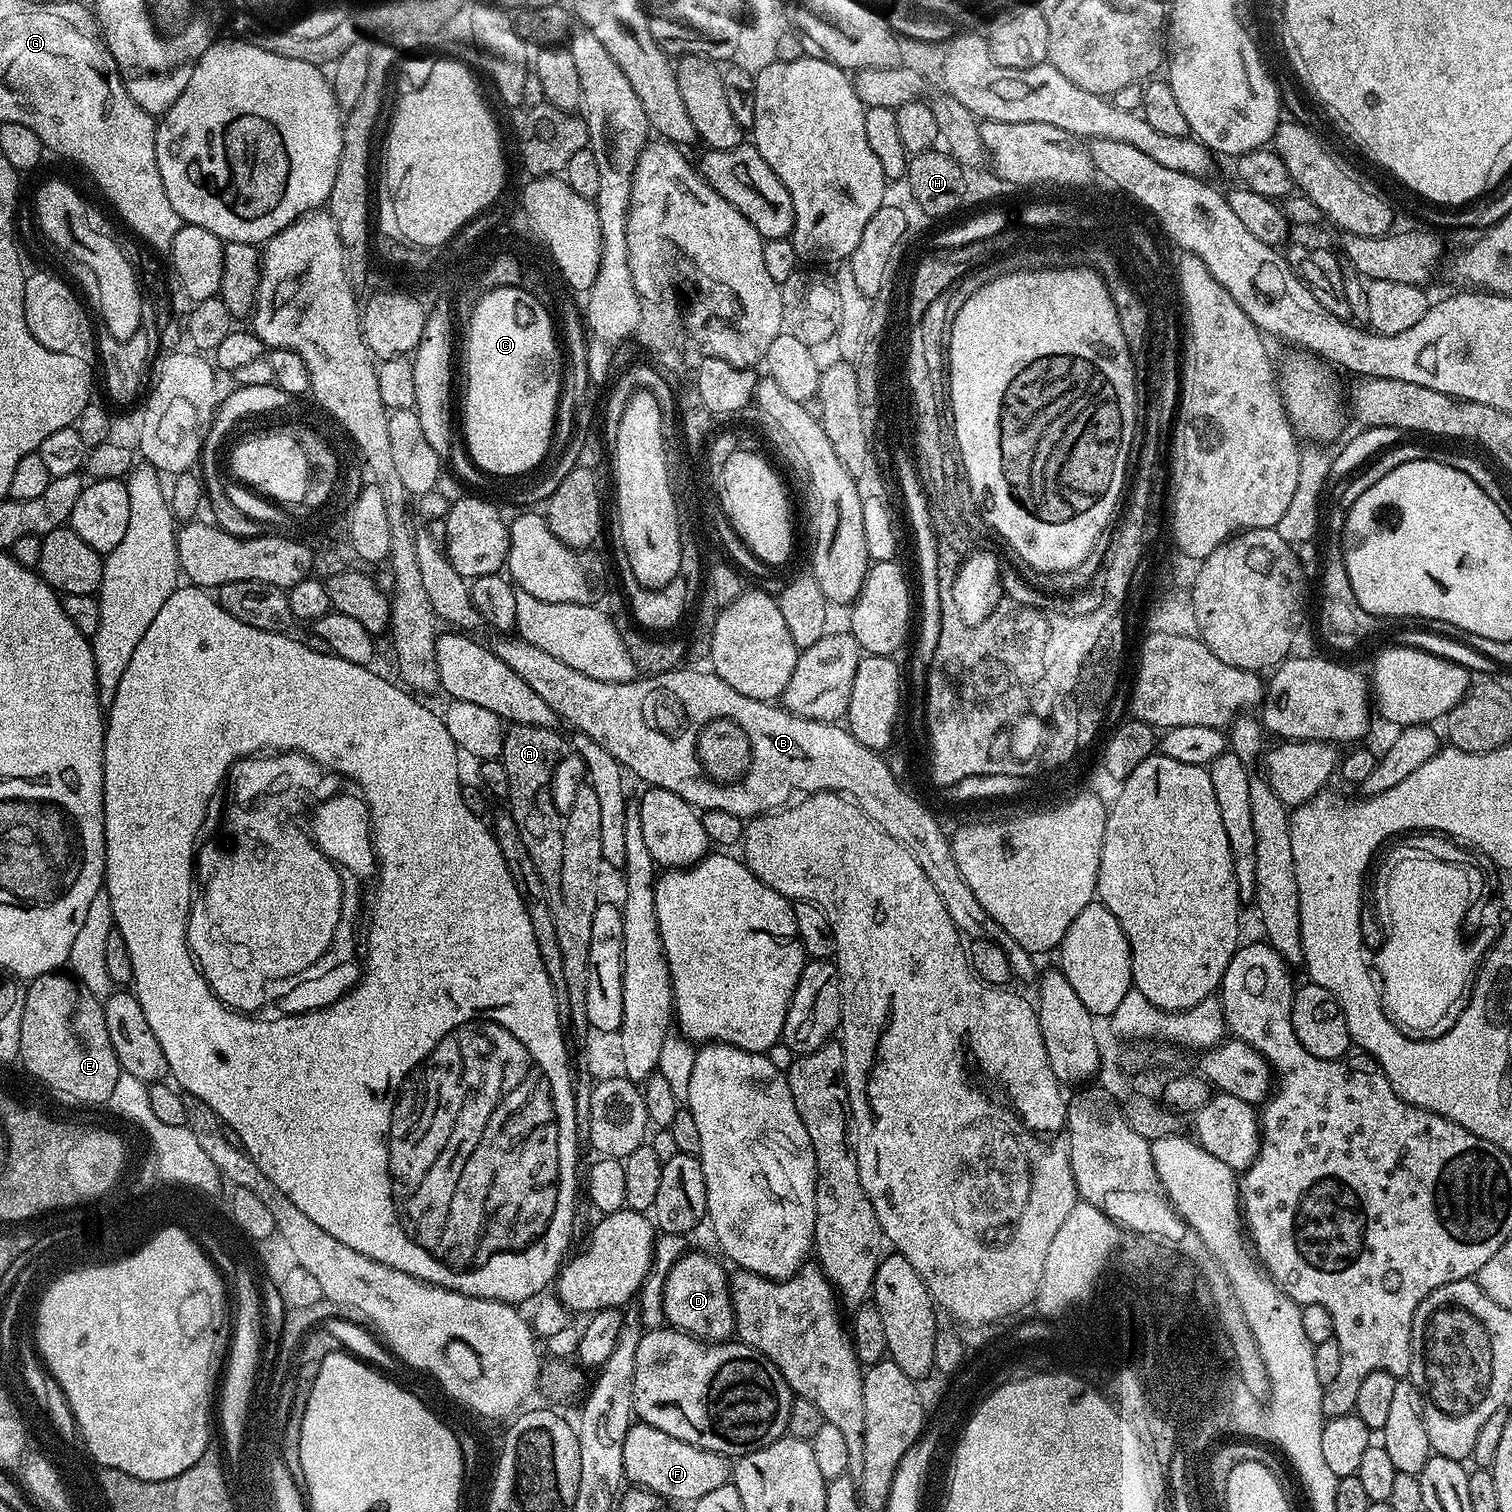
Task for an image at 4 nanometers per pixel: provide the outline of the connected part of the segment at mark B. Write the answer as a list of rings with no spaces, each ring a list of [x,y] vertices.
[[[500,634],[495,637],[496,641],[491,641],[490,647],[494,654],[498,654],[498,658],[502,658],[502,662],[506,662],[506,666],[510,666],[510,670],[514,670],[514,674],[518,674],[518,678],[522,678],[522,682],[527,682],[530,687],[542,697],[550,706],[550,710],[554,710],[557,717],[569,720],[573,724],[576,732],[584,732],[593,740],[598,742],[598,746],[602,746],[602,750],[607,750],[609,754],[614,754],[614,758],[619,762],[620,767],[632,772],[640,780],[645,780],[645,785],[654,788],[665,788],[674,794],[678,794],[678,798],[682,798],[687,804],[692,805],[697,810],[709,812],[710,810],[726,810],[726,814],[734,814],[741,818],[755,818],[770,812],[783,809],[789,803],[788,791],[791,788],[797,788],[798,791],[804,792],[800,794],[815,794],[818,792],[839,792],[848,797],[849,800],[866,813],[873,822],[884,831],[890,838],[894,838],[903,848],[910,850],[912,857],[918,862],[918,866],[922,866],[922,870],[926,870],[926,878],[930,878],[930,883],[934,885],[934,890],[938,890],[938,898],[942,898],[942,906],[946,906],[946,914],[950,914],[950,918],[956,924],[959,930],[969,941],[973,940],[989,940],[994,942],[1002,950],[1002,954],[1006,954],[1006,962],[1010,962],[1010,970],[1013,977],[1018,981],[1028,980],[1032,975],[1037,975],[1038,969],[1032,965],[1034,960],[1033,953],[1028,952],[1018,942],[1014,942],[1014,938],[1010,938],[1010,934],[1006,934],[1006,930],[1002,930],[1002,926],[998,926],[998,922],[994,922],[994,918],[990,918],[990,914],[986,914],[986,910],[982,910],[982,906],[978,902],[978,898],[974,898],[974,890],[970,890],[970,886],[966,886],[966,878],[962,878],[962,870],[958,870],[958,862],[954,862],[954,854],[952,853],[952,841],[949,833],[940,829],[940,824],[935,820],[937,818],[934,812],[925,807],[921,807],[921,799],[916,796],[912,797],[907,787],[896,780],[891,772],[889,761],[883,755],[874,750],[870,750],[866,746],[862,746],[862,742],[858,742],[858,738],[854,738],[847,727],[841,726],[836,722],[827,720],[811,720],[810,718],[802,718],[801,716],[793,716],[787,708],[777,706],[775,703],[766,700],[755,700],[754,698],[746,698],[746,694],[738,694],[738,690],[734,690],[734,686],[726,686],[726,682],[722,682],[722,678],[718,678],[715,672],[705,670],[699,672],[696,668],[688,668],[689,666],[681,666],[673,672],[666,674],[658,674],[657,676],[644,676],[643,678],[633,678],[626,682],[602,682],[590,678],[586,674],[582,674],[582,670],[574,670],[574,666],[566,666],[566,662],[558,662],[558,658],[554,658],[551,654],[546,654],[546,650],[538,650],[538,646],[530,646],[530,642],[519,638],[509,638],[507,635]]]

